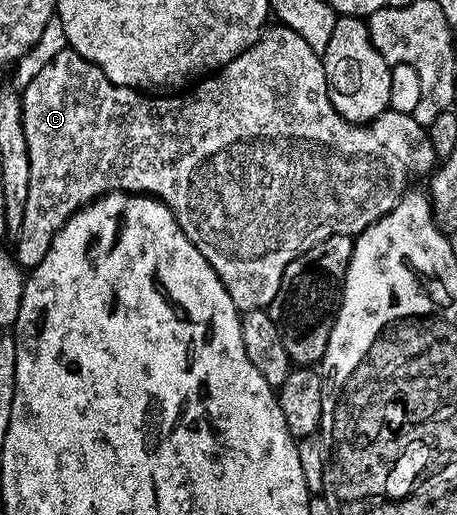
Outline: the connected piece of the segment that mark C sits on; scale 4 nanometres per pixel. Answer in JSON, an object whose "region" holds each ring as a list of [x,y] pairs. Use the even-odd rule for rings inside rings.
{"region":[[[285,26],[267,27],[266,31],[262,33],[262,37],[256,42],[256,46],[252,46],[244,54],[240,54],[240,58],[236,58],[230,63],[227,68],[223,68],[220,72],[207,75],[201,82],[195,83],[194,89],[191,92],[183,91],[181,94],[143,94],[141,91],[133,88],[121,88],[111,82],[104,74],[104,70],[100,70],[92,62],[86,60],[79,52],[73,50],[65,50],[58,57],[55,58],[51,64],[46,64],[34,76],[34,81],[26,88],[26,93],[21,93],[20,99],[22,102],[22,121],[24,122],[24,130],[28,138],[28,150],[30,151],[30,165],[32,166],[32,178],[30,184],[88,184],[88,194],[100,194],[102,197],[109,196],[111,192],[124,192],[127,194],[137,194],[139,196],[153,196],[154,199],[162,201],[167,204],[172,211],[174,217],[178,219],[178,224],[184,230],[184,234],[192,241],[201,252],[204,253],[207,260],[214,265],[218,270],[218,275],[222,277],[222,281],[226,283],[226,289],[230,291],[230,296],[238,296],[238,301],[235,302],[237,307],[242,304],[239,313],[245,314],[247,312],[260,312],[269,309],[270,303],[274,299],[279,299],[280,293],[284,288],[284,281],[287,279],[290,268],[296,261],[298,261],[305,252],[312,250],[316,246],[320,246],[324,242],[328,242],[328,238],[333,236],[352,236],[359,237],[362,233],[367,232],[370,227],[376,222],[380,222],[388,214],[392,214],[392,210],[396,210],[396,206],[402,201],[403,196],[411,191],[412,184],[410,179],[413,176],[426,176],[429,177],[435,171],[436,165],[439,163],[440,155],[434,149],[434,144],[430,141],[431,133],[427,129],[421,128],[417,119],[413,115],[405,116],[402,112],[391,110],[386,112],[379,120],[375,120],[372,124],[350,124],[345,120],[340,113],[332,106],[330,101],[330,91],[328,90],[328,78],[326,77],[326,66],[323,57],[316,50],[312,50],[312,46],[308,46],[308,42],[304,42],[304,38],[300,38],[300,34],[296,34],[296,30],[287,28]],[[238,152],[238,184],[234,184],[234,154]]]}

